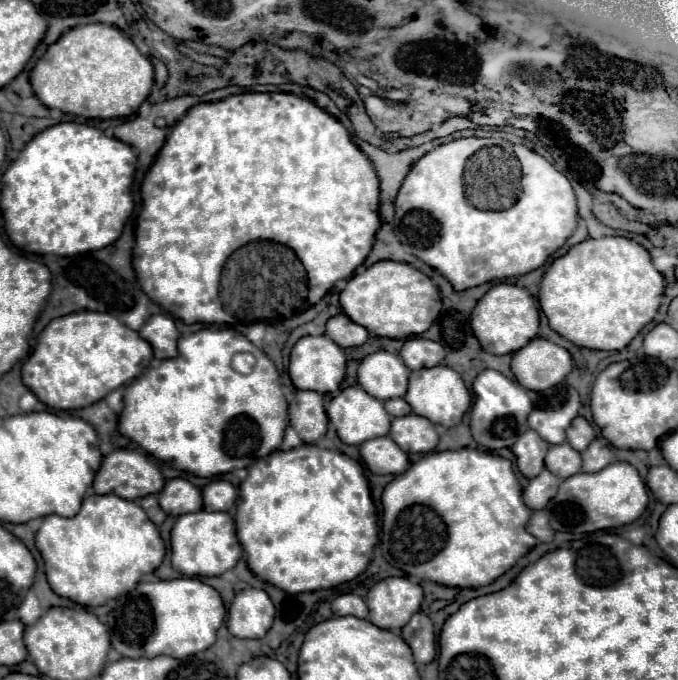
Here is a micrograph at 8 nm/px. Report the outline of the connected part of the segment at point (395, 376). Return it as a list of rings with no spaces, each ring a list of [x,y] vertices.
[[[378,350],[368,354],[358,366],[358,384],[378,400],[400,398],[406,394],[410,370],[398,354]]]

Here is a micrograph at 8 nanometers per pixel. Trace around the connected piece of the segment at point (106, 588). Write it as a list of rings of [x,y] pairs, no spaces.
[[[94,494],[84,498],[80,512],[72,518],[56,514],[46,516],[36,534],[36,548],[44,558],[44,570],[52,590],[64,598],[70,598],[76,604],[92,608],[102,606],[112,598],[128,594],[132,588],[136,588],[136,584],[144,574],[154,572],[162,564],[166,554],[160,532],[156,524],[148,520],[146,512],[136,502],[124,500],[116,494],[106,494],[106,496]]]

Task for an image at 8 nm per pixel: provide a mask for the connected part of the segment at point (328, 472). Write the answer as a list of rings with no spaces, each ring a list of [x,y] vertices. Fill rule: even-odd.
[[[302,444],[288,452],[276,450],[248,468],[248,478],[240,484],[236,506],[238,540],[248,554],[248,568],[262,580],[288,594],[334,588],[362,574],[379,541],[378,513],[362,474],[362,466],[342,452]]]

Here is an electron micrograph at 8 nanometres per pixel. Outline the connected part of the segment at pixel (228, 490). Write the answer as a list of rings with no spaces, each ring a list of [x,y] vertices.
[[[212,480],[202,488],[202,500],[208,512],[228,512],[236,504],[236,488],[226,480]]]

